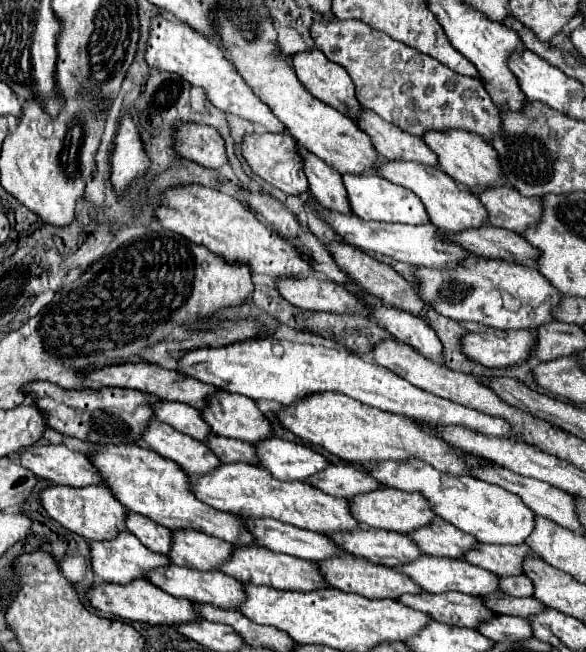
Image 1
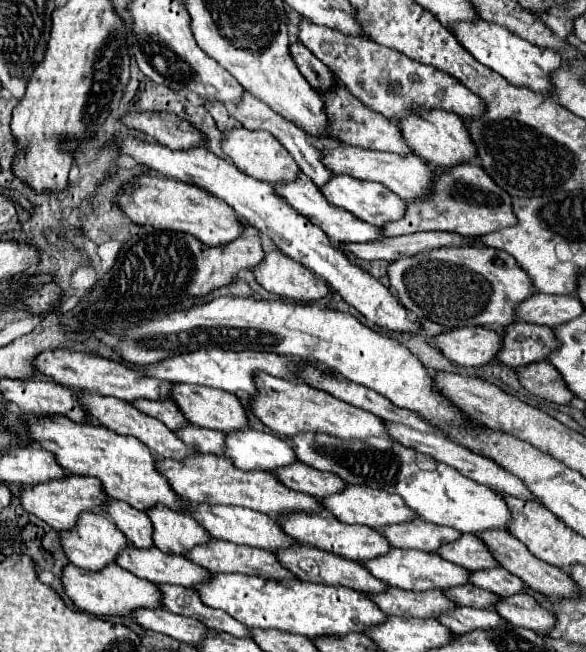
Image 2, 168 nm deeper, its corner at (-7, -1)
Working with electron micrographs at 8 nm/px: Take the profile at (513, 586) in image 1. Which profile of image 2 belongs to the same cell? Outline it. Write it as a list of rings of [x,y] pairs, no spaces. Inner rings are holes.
[[[499,567],[499,569],[485,569],[485,571],[473,571],[471,583],[481,587],[481,589],[493,591],[493,593],[497,593],[501,597],[523,593],[525,587],[527,587],[519,577],[515,577],[513,573],[509,573],[503,567]]]

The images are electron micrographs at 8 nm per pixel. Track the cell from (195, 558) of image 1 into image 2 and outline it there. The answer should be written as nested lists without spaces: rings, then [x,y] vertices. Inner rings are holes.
[[[157,505],[147,511],[151,523],[153,523],[153,541],[155,547],[163,553],[171,555],[185,555],[197,545],[207,545],[213,541],[213,537],[205,531],[203,525],[199,525],[193,517],[175,513],[163,505]]]

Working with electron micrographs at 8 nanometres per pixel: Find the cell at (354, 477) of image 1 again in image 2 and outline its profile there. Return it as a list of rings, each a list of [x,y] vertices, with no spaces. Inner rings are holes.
[[[295,463],[295,465],[287,467],[287,469],[279,469],[279,473],[275,473],[275,475],[287,487],[291,487],[295,491],[309,493],[309,495],[313,495],[317,499],[325,499],[329,495],[341,493],[347,487],[347,483],[339,475],[329,473],[329,471],[311,469],[305,463]]]

